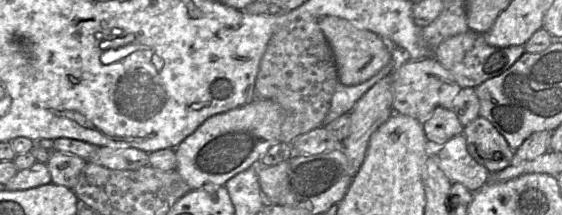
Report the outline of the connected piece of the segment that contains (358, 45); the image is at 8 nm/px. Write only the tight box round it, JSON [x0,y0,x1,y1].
[318,16,393,86]

